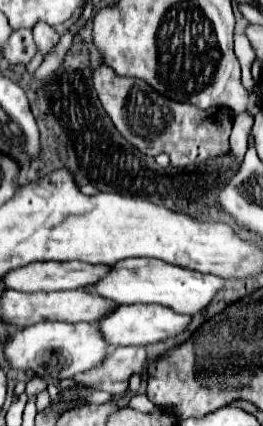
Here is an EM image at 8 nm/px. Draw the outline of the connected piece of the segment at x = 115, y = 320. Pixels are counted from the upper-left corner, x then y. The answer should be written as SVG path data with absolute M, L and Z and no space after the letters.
M134 303L134 305L120 305L116 311L112 311L108 317L100 321L100 331L106 341L112 345L152 345L170 337L176 337L184 333L190 325L192 317L190 315L180 315L164 305L144 305L144 303Z

